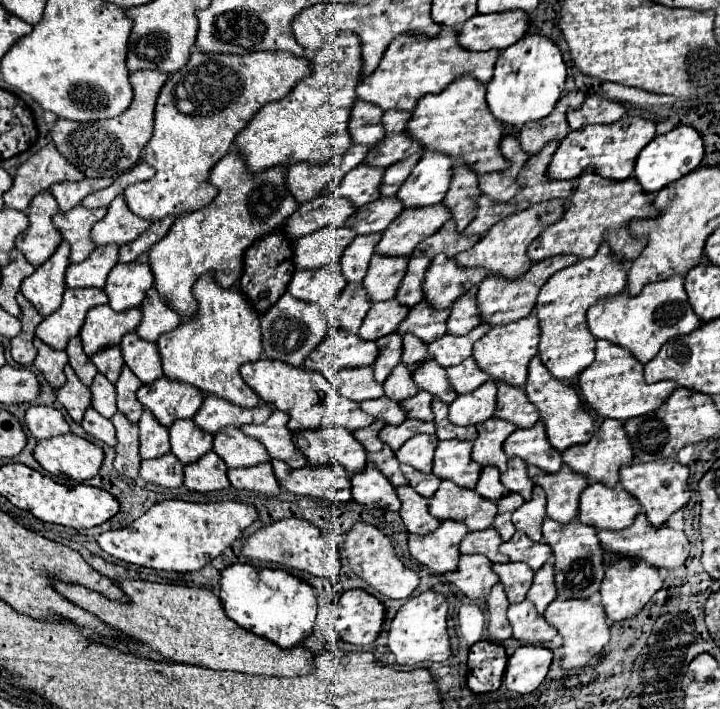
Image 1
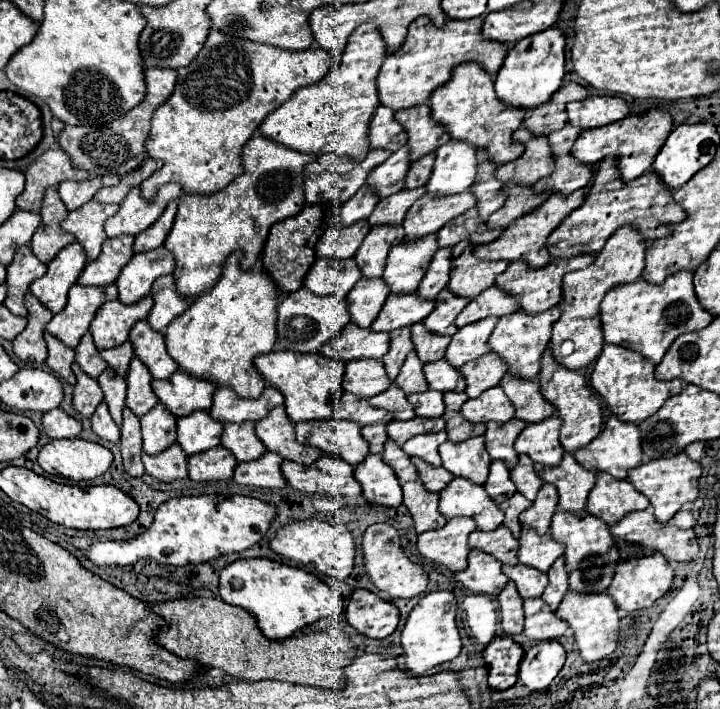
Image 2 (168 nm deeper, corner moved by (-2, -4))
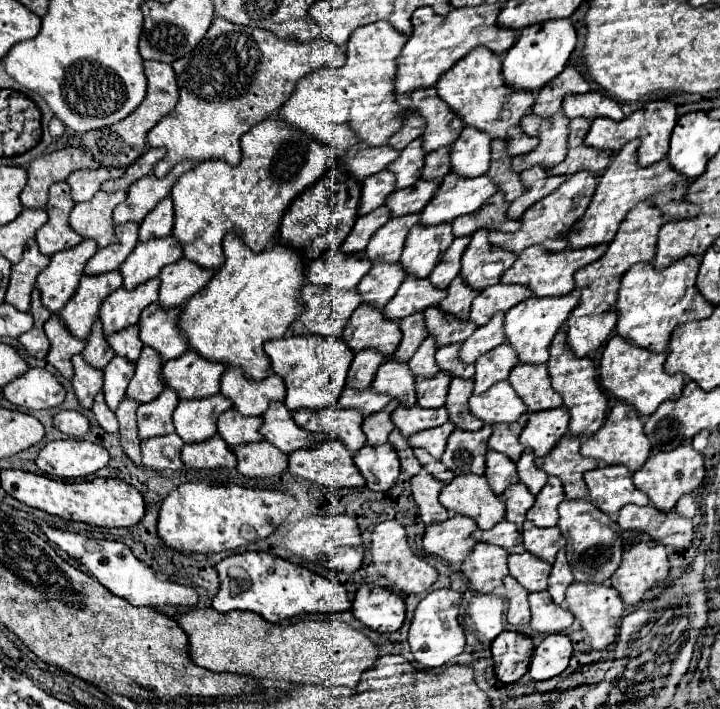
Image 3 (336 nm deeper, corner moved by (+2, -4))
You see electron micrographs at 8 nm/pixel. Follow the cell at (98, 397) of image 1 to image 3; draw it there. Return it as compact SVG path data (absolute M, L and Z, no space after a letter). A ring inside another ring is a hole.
M114 356L110 364L104 368L104 398L110 410L116 410L120 400L126 396L128 382L132 380L134 364L130 364L126 358Z

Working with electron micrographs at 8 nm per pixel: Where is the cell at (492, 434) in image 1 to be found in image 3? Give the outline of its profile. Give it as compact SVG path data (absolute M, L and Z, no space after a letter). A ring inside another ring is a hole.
M522 414L520 420L512 422L512 424L492 424L492 436L488 440L488 450L502 452L512 462L516 462L516 458L520 458L520 454L524 450L518 442L518 436L520 436L522 428L526 426L526 422L528 422L528 414Z

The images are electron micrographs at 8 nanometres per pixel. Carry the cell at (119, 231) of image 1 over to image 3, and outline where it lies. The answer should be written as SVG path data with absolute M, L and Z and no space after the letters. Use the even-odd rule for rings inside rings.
M180 162L174 166L172 172L168 172L164 178L154 178L152 174L150 176L144 176L140 178L138 182L134 182L130 188L128 188L128 196L126 200L114 210L112 214L112 220L114 224L126 224L126 222L142 222L146 218L146 214L166 196L170 196L170 190L172 186L176 184L176 180L188 172L194 164L192 162Z

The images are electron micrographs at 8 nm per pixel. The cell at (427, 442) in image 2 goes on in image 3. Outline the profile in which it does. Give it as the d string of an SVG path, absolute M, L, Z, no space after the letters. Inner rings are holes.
M446 422L444 426L432 428L432 430L422 430L420 434L412 434L412 438L408 438L410 448L424 448L428 450L436 460L440 460L446 440L452 434L452 422Z

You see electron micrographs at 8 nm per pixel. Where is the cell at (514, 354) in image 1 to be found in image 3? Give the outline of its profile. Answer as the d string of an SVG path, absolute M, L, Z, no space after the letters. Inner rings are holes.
M566 294L556 298L528 298L520 304L516 304L512 310L504 316L504 334L506 342L516 350L518 360L522 364L544 364L548 360L548 346L558 332L558 328L566 322L568 312L578 304L578 294Z

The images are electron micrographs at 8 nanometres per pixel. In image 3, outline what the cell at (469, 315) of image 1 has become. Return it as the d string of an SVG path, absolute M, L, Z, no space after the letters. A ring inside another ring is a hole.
M496 284L496 286L484 288L474 298L468 318L476 326L482 326L484 322L488 322L488 318L492 318L494 312L498 312L498 310L508 312L512 306L524 302L530 296L532 296L532 292L526 286L516 286L516 284L510 284L510 286Z

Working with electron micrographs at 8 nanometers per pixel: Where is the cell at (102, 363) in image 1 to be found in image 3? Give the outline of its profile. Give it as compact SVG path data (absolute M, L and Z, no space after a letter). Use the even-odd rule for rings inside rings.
M128 326L126 330L112 334L112 338L108 338L108 344L116 356L126 358L128 362L136 362L136 358L140 356L140 350L142 350L140 338L136 334L136 326Z

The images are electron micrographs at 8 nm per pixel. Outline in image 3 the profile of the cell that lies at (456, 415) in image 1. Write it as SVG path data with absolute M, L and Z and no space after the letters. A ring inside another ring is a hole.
M508 382L490 386L480 396L470 396L470 412L486 424L494 422L516 422L524 410L524 402L512 390Z

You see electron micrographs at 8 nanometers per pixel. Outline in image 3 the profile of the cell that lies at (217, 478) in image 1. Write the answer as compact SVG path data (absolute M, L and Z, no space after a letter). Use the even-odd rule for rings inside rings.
M220 436L210 438L208 442L200 442L196 446L184 444L182 448L182 462L186 468L234 468L236 466L236 456L230 446L224 444Z

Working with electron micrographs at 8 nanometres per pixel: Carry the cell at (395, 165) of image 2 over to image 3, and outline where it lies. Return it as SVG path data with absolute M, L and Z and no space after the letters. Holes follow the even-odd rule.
M416 138L386 170L396 176L396 190L400 190L412 186L420 178L420 166L424 166L424 150L420 148L420 138Z

